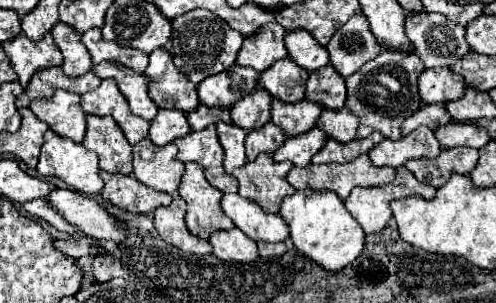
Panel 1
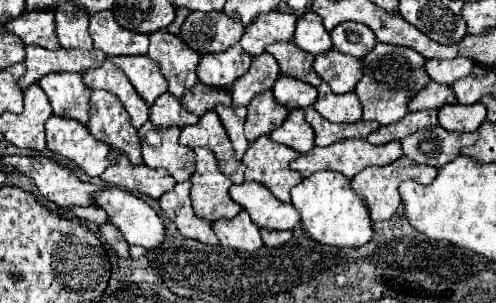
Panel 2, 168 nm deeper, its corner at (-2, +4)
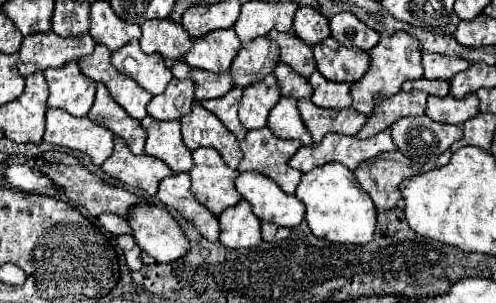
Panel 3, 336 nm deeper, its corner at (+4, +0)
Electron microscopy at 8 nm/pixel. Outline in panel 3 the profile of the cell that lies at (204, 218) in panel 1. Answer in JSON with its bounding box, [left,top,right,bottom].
[190,148,242,214]

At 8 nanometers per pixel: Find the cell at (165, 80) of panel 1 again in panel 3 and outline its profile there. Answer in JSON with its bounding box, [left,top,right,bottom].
[140,18,192,66]

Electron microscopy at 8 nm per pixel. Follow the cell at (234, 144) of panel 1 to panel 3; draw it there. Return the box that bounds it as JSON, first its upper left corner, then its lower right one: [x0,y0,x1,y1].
[200,88,246,140]

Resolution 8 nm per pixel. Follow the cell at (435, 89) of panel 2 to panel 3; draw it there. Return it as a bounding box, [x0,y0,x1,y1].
[402,78,450,98]

